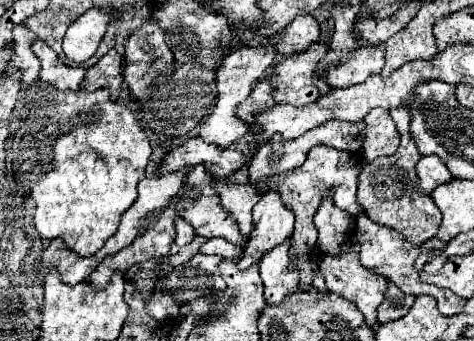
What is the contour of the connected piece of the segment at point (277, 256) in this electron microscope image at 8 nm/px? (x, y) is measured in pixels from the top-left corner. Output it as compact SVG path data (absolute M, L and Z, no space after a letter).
M290 240L286 246L276 246L260 262L260 278L264 282L264 298L268 306L278 306L284 296L298 288L298 270L290 270Z

